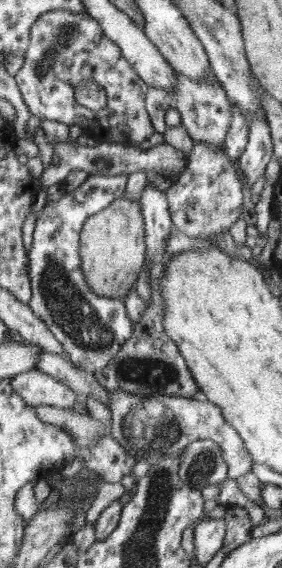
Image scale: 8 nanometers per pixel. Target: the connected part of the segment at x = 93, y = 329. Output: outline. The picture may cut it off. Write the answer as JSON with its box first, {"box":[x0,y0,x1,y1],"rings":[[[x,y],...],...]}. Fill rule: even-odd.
{"box":[29,175,134,372],"rings":[[[128,175],[113,177],[87,177],[73,191],[65,191],[58,203],[42,209],[36,219],[30,248],[30,269],[33,296],[29,307],[53,336],[63,344],[71,363],[86,372],[107,367],[133,335],[134,326],[129,319],[124,301],[97,294],[82,271],[81,235],[88,217],[103,212],[118,198],[123,197]]]}

